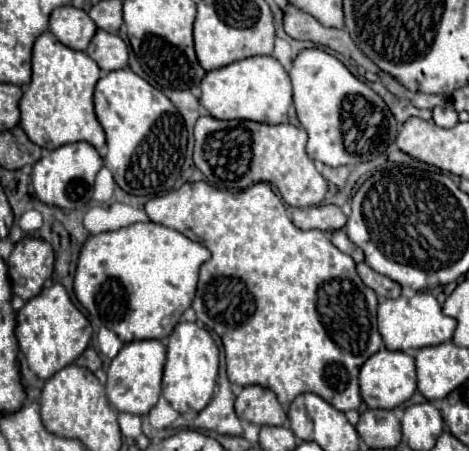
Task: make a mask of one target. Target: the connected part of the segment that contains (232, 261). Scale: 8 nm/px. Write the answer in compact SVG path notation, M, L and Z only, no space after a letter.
M207 181L185 183L177 191L171 191L163 197L155 197L155 199L147 201L145 213L149 215L149 219L153 223L171 227L171 229L183 233L185 237L189 237L191 241L201 241L211 251L211 259L201 267L197 295L195 295L191 307L195 309L197 321L201 321L207 329L215 331L221 337L223 347L225 347L225 359L227 359L227 377L231 383L237 383L241 387L245 387L245 385L269 387L277 395L277 399L283 407L287 407L299 393L307 393L307 391L323 397L327 403L331 403L339 411L357 409L361 405L359 379L357 379L359 369L365 363L365 359L369 359L373 353L377 353L383 347L383 343L381 343L381 335L377 331L377 295L373 289L369 289L359 279L359 275L355 271L355 261L349 255L341 253L319 229L313 229L313 231L297 229L291 223L291 219L287 217L285 205L281 203L281 199L273 193L273 189L267 183L257 183L257 185L251 185L251 187L238 190L235 193L229 193L227 189L217 189L217 187L209 185Z

